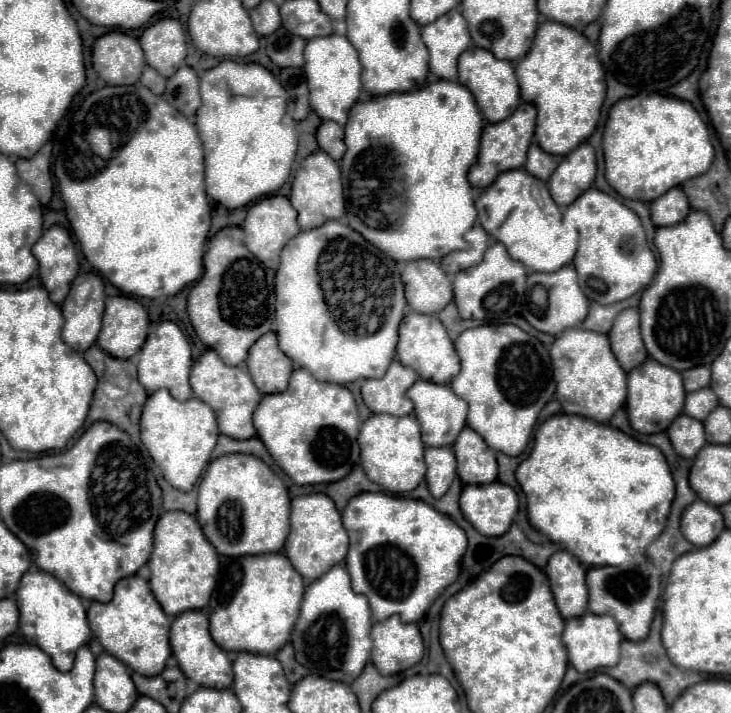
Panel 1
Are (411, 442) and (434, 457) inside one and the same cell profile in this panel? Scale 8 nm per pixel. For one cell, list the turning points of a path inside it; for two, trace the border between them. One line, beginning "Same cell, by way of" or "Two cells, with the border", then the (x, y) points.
Two cells, with the border (424, 481), (424, 477), (426, 476), (426, 464), (424, 461), (424, 453), (426, 447)

